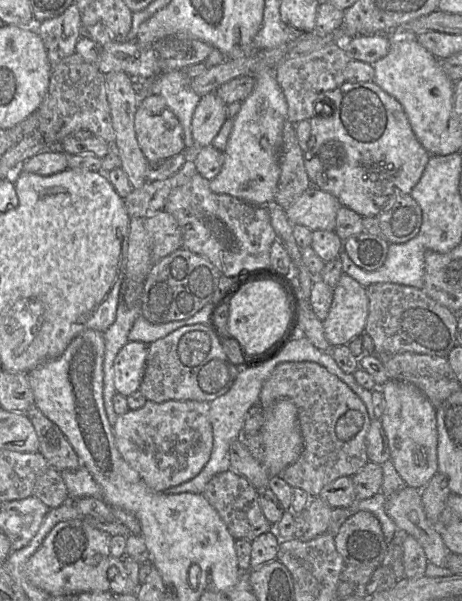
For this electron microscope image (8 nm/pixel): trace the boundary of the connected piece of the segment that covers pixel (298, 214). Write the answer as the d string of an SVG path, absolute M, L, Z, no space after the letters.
M308 188L285 213L293 225L302 225L311 231L334 231L341 206L332 194Z

